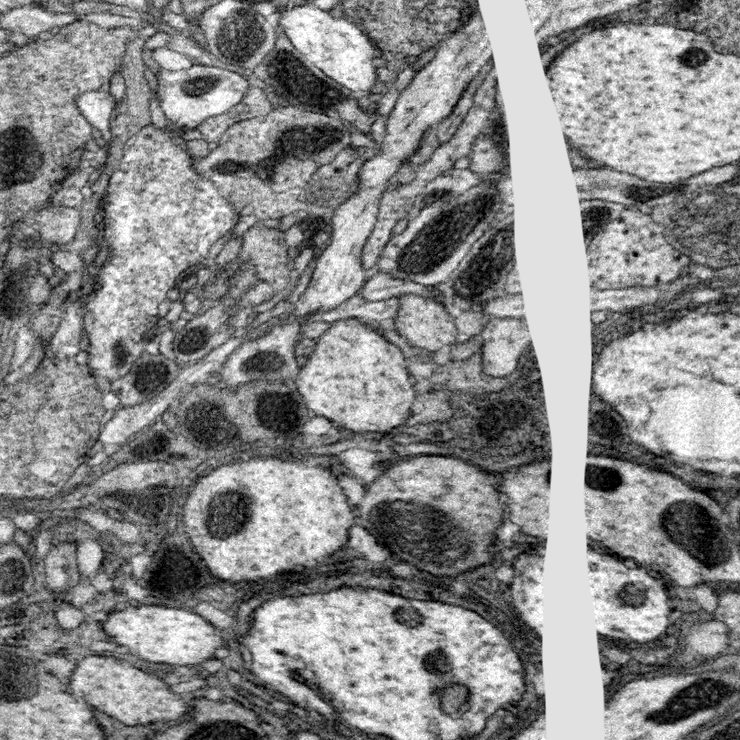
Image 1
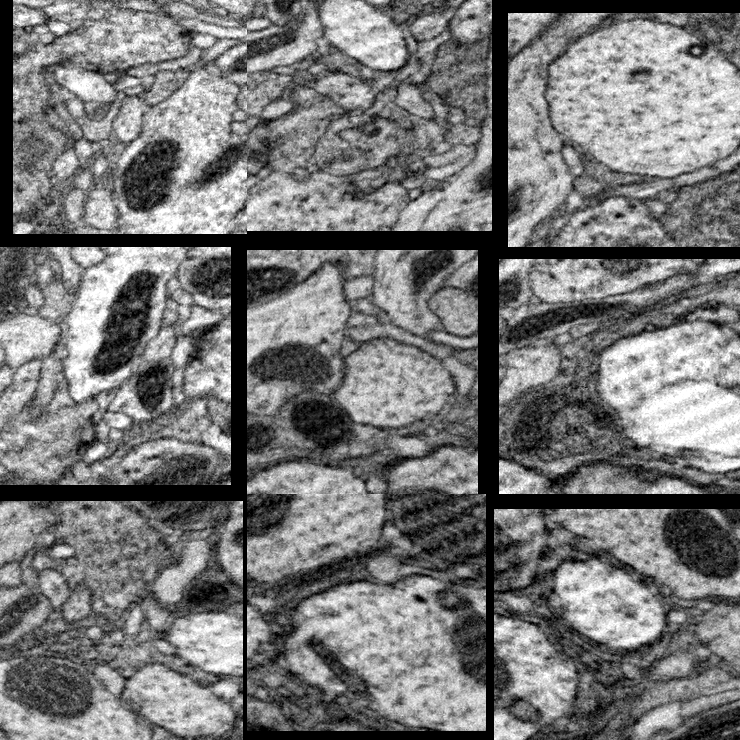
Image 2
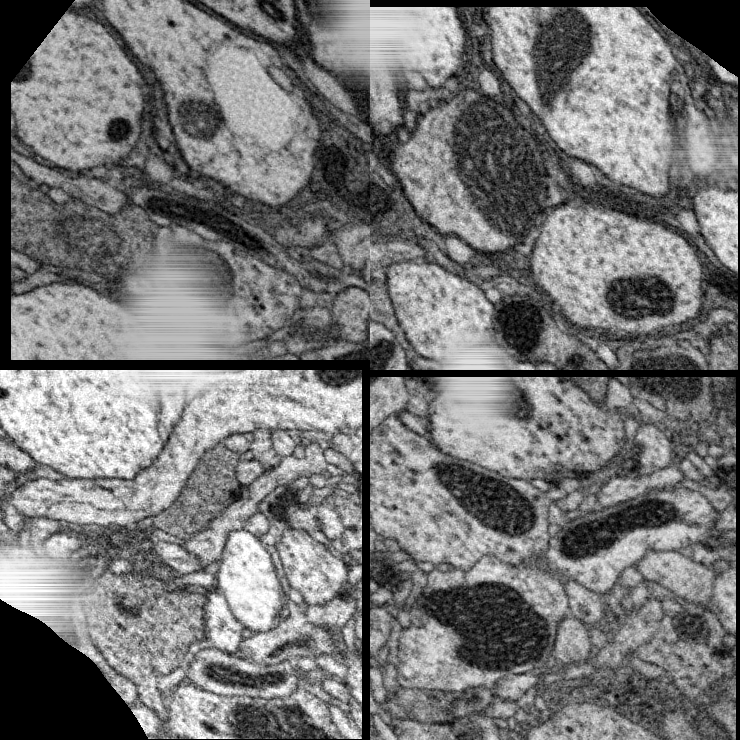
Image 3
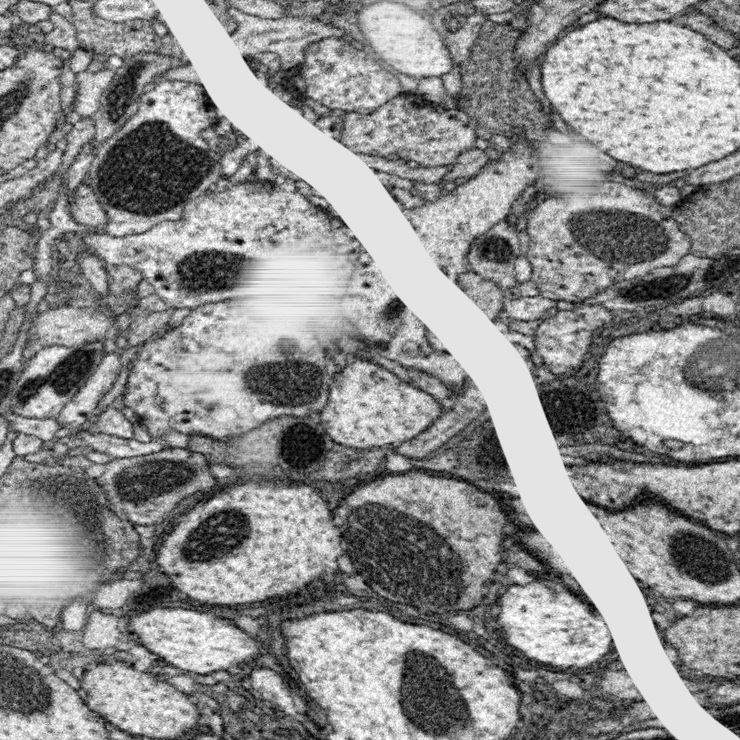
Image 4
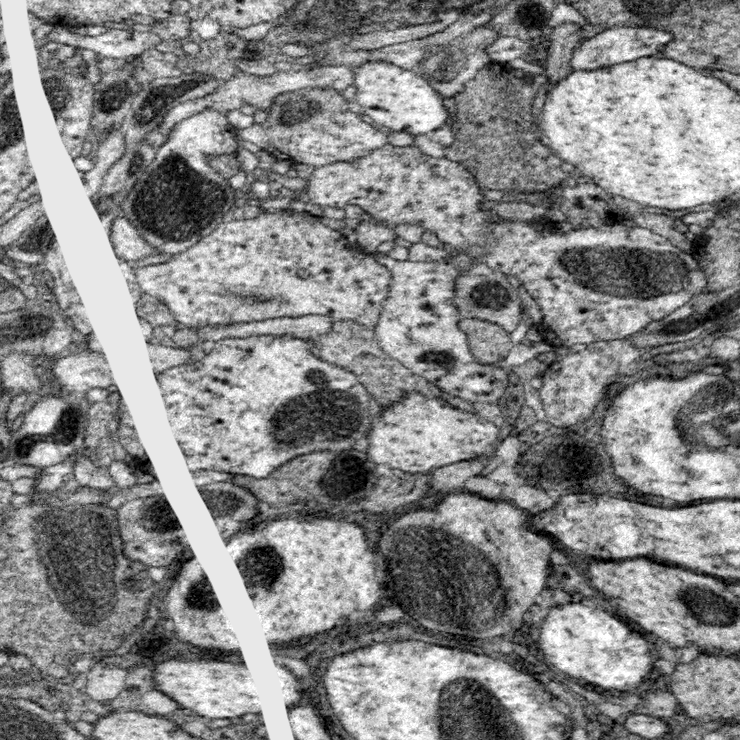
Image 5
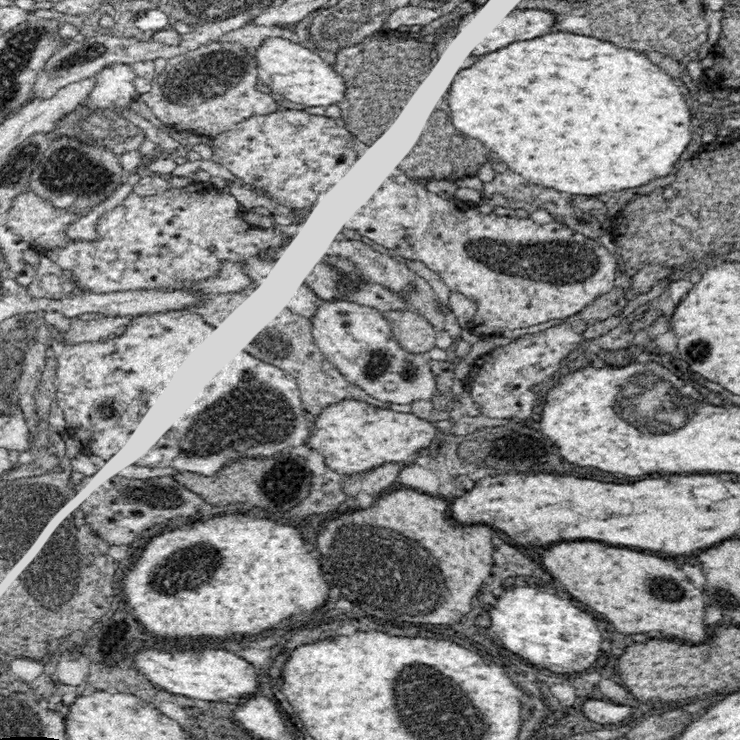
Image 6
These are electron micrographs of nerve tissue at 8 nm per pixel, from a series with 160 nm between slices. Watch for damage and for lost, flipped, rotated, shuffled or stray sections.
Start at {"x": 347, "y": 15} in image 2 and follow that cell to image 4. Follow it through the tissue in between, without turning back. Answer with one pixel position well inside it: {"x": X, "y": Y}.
{"x": 406, "y": 39}

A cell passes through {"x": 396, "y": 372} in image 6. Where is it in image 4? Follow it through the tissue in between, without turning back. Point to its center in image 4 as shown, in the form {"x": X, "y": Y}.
{"x": 383, "y": 300}

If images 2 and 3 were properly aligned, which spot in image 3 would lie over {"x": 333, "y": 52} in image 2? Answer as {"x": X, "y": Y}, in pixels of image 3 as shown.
{"x": 281, "y": 599}

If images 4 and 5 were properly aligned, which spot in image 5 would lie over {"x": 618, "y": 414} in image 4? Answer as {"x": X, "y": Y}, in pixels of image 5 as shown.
{"x": 617, "y": 454}

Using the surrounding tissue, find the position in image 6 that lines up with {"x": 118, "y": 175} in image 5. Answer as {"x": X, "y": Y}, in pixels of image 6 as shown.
{"x": 16, "y": 146}

